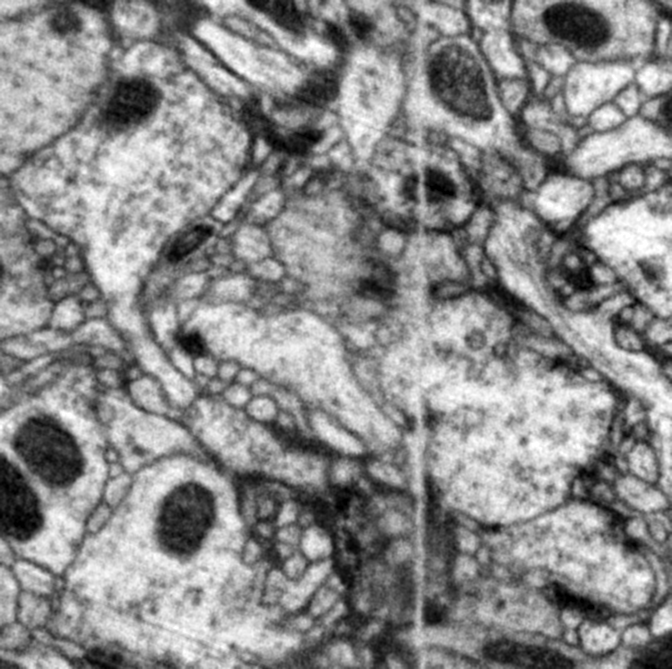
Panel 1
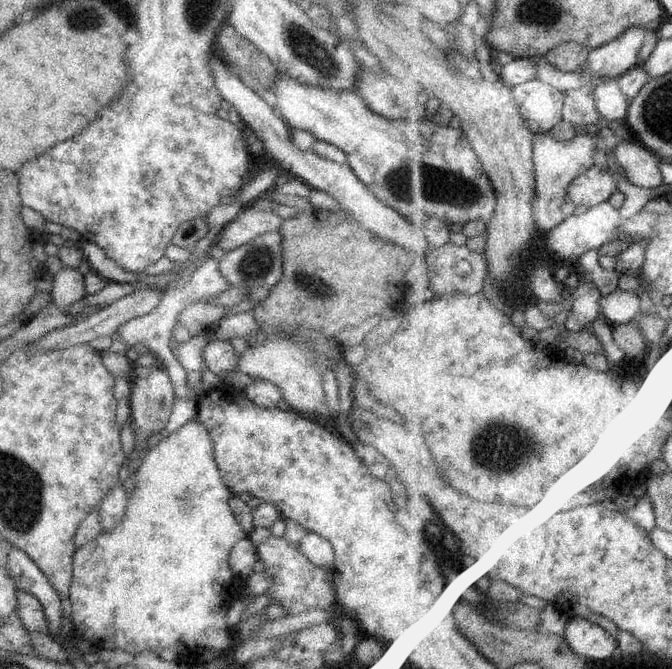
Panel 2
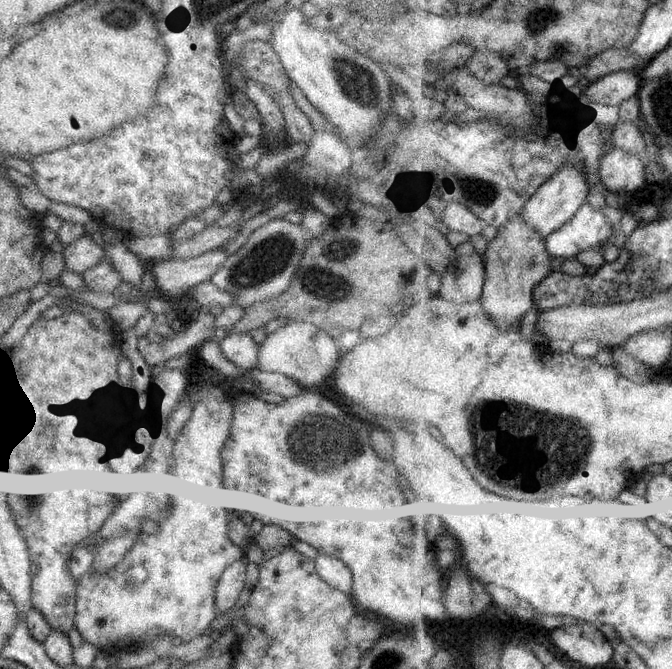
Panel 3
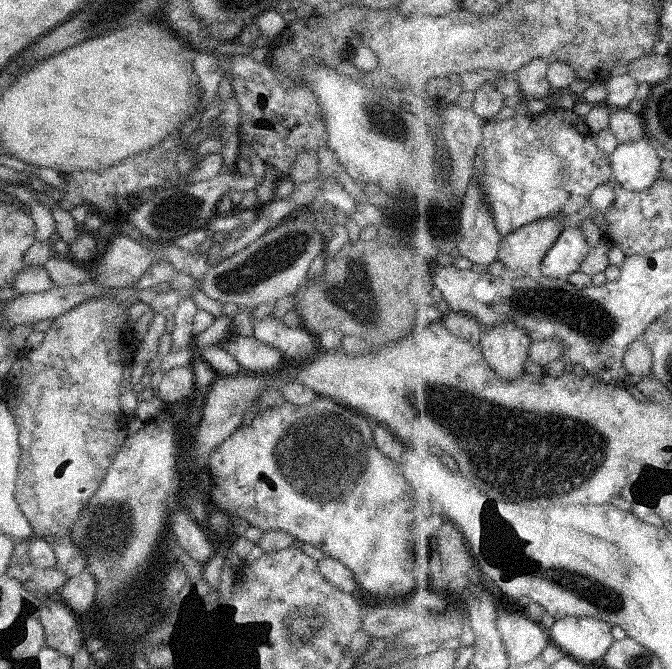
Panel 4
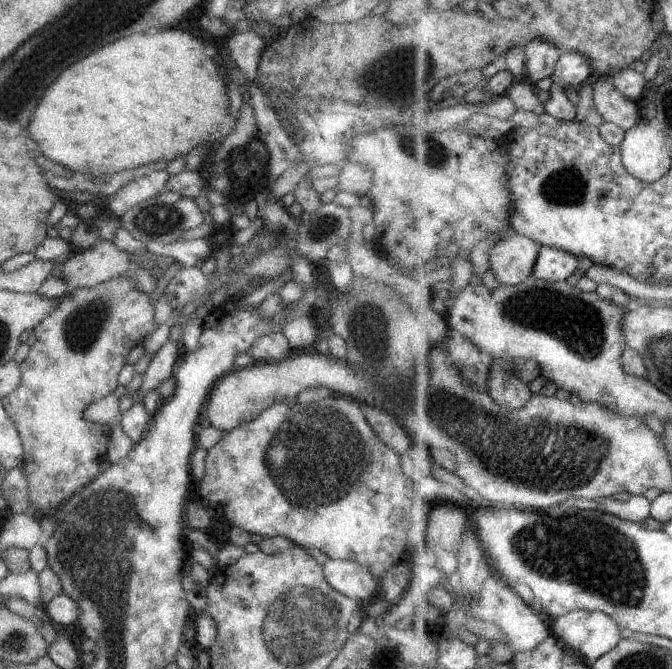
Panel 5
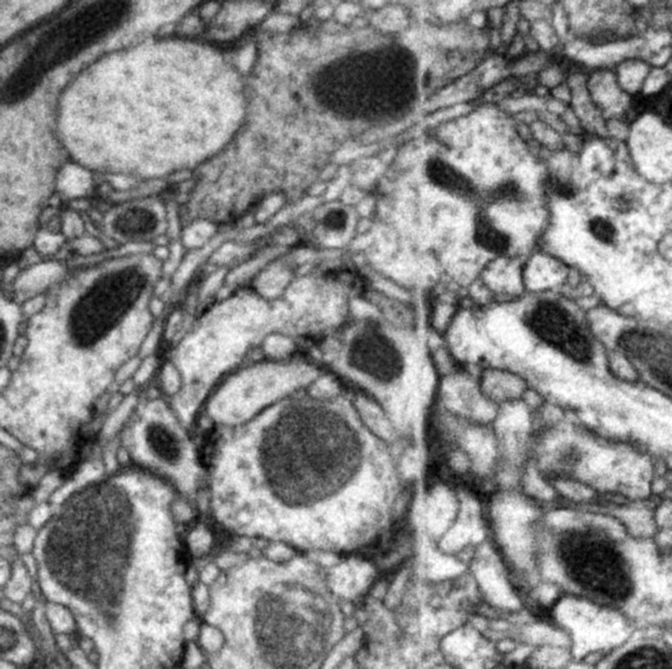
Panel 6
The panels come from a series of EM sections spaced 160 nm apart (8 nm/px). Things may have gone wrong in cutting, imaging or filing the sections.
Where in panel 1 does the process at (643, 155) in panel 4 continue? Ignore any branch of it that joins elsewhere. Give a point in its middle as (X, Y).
(561, 196)

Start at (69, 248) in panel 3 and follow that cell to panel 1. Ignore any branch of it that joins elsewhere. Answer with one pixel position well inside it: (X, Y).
(66, 312)

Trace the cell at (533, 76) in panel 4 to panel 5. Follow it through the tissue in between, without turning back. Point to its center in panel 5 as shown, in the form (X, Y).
(542, 57)

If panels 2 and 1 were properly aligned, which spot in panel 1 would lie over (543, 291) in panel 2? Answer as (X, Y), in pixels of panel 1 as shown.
(550, 298)

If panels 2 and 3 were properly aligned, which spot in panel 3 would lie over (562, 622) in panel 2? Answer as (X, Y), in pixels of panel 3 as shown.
(560, 625)

